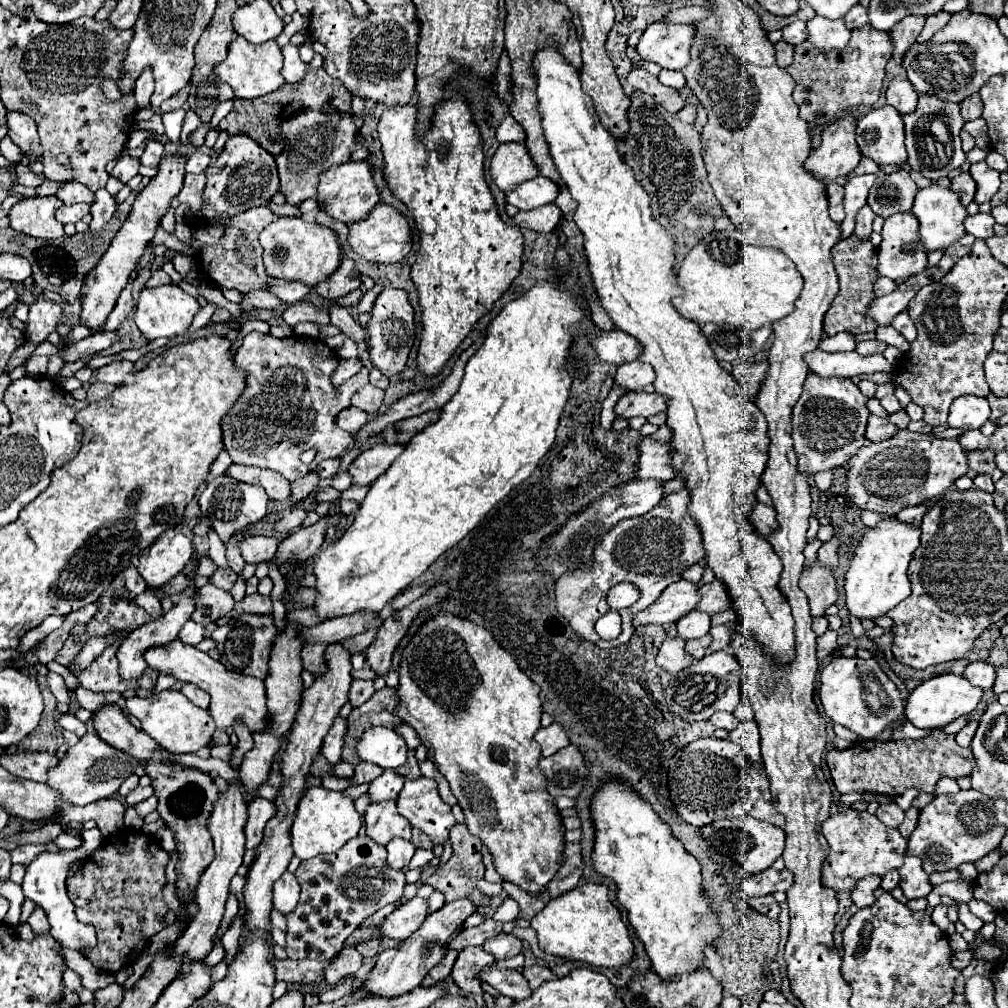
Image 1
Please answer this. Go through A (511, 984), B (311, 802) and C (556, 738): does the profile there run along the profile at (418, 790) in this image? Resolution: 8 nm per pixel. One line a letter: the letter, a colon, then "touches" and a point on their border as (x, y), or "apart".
A: apart
B: apart
C: apart

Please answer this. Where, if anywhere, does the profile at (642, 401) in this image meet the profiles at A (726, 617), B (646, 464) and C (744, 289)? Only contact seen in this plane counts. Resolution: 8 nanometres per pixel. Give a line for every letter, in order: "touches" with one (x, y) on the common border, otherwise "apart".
A: apart
B: apart
C: apart

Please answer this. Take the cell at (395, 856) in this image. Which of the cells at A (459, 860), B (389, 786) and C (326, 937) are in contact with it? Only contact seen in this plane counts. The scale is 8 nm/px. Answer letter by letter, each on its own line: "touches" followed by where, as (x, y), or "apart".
A: apart
B: apart
C: touches (387, 861)

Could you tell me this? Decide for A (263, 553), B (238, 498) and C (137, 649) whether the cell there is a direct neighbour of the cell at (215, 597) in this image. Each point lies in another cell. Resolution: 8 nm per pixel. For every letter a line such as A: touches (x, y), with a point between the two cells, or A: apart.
A: apart
B: apart
C: touches (195, 606)

